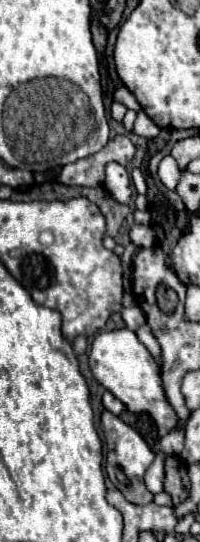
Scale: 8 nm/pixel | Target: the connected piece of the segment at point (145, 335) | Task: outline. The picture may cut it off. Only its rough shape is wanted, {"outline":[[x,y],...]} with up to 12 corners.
{"outline":[[147,323],[135,331],[161,367],[161,347]]}

